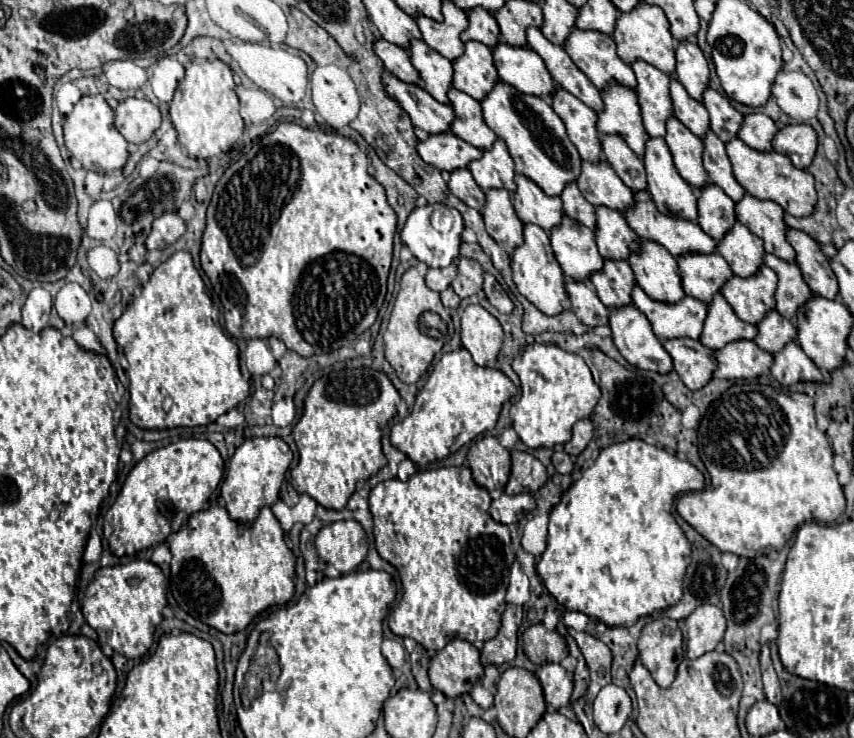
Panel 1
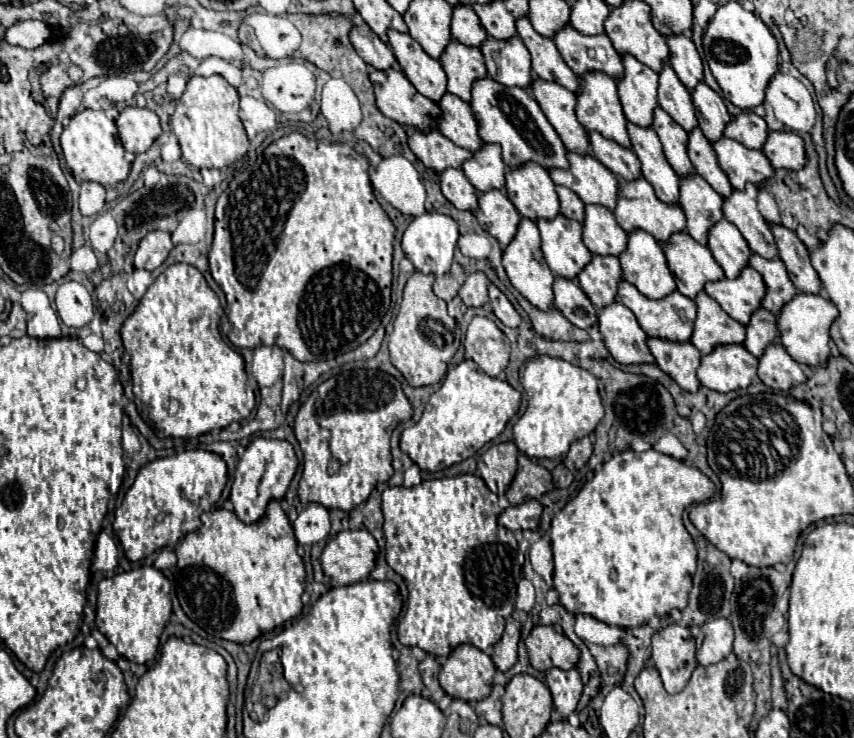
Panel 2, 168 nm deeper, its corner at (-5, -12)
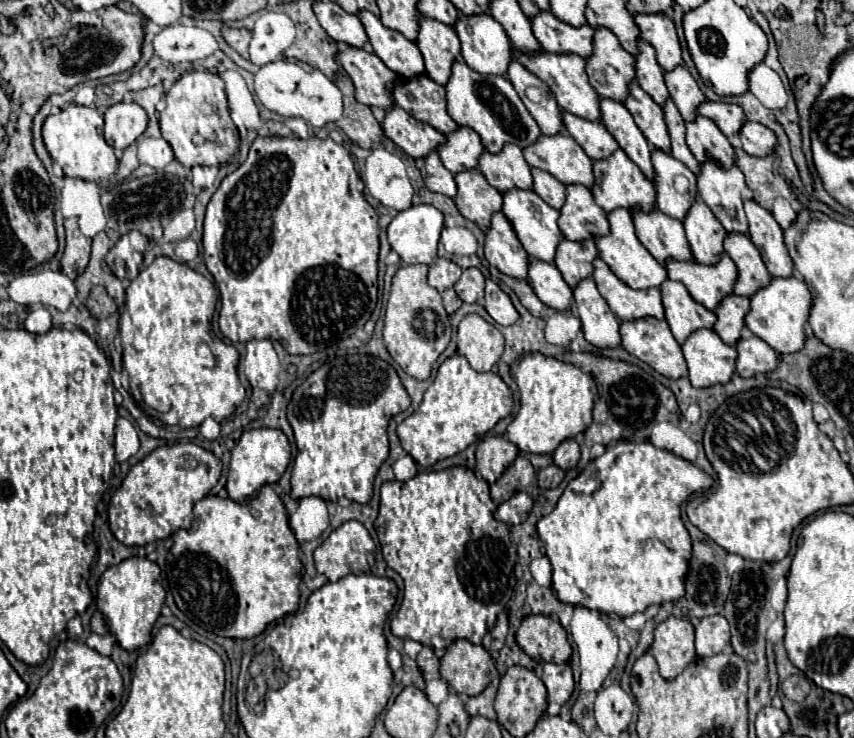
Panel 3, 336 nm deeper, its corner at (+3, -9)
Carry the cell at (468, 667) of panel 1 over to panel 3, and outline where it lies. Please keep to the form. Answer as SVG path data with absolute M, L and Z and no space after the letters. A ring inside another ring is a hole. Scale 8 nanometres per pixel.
M454 641L440 659L442 679L464 697L480 695L498 675L494 659L482 645L470 641Z

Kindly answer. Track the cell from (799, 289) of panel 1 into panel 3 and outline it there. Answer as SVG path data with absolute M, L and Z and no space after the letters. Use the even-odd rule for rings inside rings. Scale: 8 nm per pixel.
M728 233L724 241L724 251L732 257L732 261L738 267L738 281L734 287L736 295L752 297L756 291L770 285L772 275L768 273L760 251L750 241L750 237L740 233Z

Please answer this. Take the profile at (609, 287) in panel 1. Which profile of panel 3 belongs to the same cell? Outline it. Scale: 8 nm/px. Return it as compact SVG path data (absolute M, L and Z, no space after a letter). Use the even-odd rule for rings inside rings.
M564 239L556 251L556 267L560 269L568 287L576 287L582 279L592 277L594 259L598 259L598 249L594 239L586 241L568 241Z

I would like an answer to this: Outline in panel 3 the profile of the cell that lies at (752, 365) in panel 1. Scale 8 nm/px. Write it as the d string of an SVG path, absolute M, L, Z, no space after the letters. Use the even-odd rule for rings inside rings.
M698 329L692 333L682 345L682 353L688 363L692 387L726 385L736 373L736 349L724 345L712 329Z

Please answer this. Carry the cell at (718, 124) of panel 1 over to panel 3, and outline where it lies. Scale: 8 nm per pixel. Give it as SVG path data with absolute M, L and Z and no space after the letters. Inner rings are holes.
M676 67L670 73L664 73L668 91L670 91L670 99L676 103L680 115L684 117L684 121L692 123L698 117L698 107L702 103L706 103L706 95L702 93L702 89L698 87L696 79L690 75L690 71L686 67Z

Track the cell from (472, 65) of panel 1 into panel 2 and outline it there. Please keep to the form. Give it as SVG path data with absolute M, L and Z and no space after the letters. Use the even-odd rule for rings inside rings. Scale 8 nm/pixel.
M450 40L440 56L440 64L448 78L448 92L456 94L464 102L470 102L472 82L486 76L486 64L480 48L464 46L458 40Z

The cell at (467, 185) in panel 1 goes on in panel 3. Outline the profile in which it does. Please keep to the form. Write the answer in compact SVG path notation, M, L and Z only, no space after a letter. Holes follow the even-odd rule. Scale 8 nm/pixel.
M432 151L426 159L424 159L424 167L422 167L422 177L424 177L424 183L430 191L436 191L436 193L442 193L446 197L456 197L458 193L458 187L456 187L456 181L454 181L454 175L442 165L440 157L436 151Z

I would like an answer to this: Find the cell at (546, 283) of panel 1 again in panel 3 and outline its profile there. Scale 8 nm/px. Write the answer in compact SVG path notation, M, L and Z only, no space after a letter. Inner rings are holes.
M502 211L492 215L492 227L488 229L484 241L484 255L488 263L504 275L528 281L528 253L524 253L512 223L504 217Z

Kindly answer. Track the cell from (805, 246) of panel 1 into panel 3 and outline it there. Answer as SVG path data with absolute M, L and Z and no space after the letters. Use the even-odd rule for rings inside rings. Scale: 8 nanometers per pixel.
M746 201L744 211L750 223L750 241L760 249L760 255L772 277L792 277L794 263L784 243L784 231L770 211L756 201Z

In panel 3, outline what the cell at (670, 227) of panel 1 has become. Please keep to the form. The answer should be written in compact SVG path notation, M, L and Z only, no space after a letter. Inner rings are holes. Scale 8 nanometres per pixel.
M622 149L612 153L612 157L608 157L604 161L594 161L594 175L596 175L598 183L592 187L592 195L594 195L594 201L606 213L620 209L620 207L632 211L632 205L638 205L638 211L642 211L642 213L650 213L656 209L654 185L644 177L644 173L628 159L628 155Z

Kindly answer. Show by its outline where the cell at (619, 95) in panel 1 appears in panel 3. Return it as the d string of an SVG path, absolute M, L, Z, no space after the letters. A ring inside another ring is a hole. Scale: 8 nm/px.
M516 49L512 51L514 59L518 59L520 63L524 63L534 75L538 75L556 95L556 101L560 105L560 109L588 119L588 121L602 121L602 113L600 113L600 95L596 93L596 89L590 85L590 79L586 75L586 61L580 55L552 55L542 51L536 57L526 57L522 53L518 53Z

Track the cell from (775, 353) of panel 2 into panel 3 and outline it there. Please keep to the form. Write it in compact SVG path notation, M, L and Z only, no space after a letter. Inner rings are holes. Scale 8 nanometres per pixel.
M750 335L748 339L742 337L736 343L738 351L738 363L736 371L742 377L754 377L754 375L768 375L780 365L780 355L760 337Z

